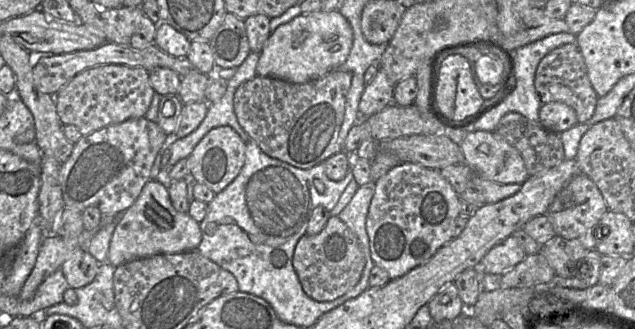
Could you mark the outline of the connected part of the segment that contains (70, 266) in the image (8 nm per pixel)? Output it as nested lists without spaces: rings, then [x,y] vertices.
[[[76,250],[61,266],[70,288],[90,284],[97,275],[100,263],[86,250]]]

